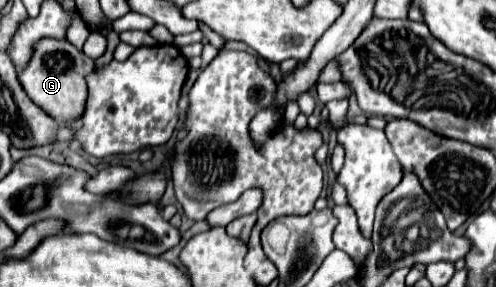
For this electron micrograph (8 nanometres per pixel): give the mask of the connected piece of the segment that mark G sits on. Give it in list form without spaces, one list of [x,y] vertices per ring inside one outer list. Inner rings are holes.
[[[41,40],[35,46],[35,56],[31,58],[31,64],[19,74],[19,82],[23,84],[27,96],[35,104],[39,104],[57,124],[63,126],[75,126],[87,104],[87,76],[95,70],[95,64],[89,56],[85,56],[81,50],[77,50],[67,40]]]

